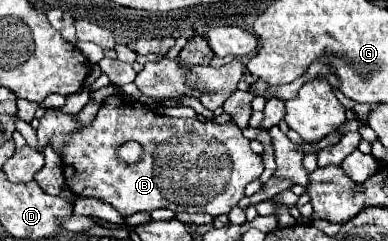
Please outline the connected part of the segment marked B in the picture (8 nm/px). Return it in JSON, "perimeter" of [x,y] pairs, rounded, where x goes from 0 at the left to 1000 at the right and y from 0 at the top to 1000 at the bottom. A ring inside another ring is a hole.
{"perimeter":[[[309,390],[284,398],[263,423],[247,490],[227,523],[201,523],[180,473],[160,473],[149,456],[119,456],[103,490],[98,523],[98,631],[113,622],[119,598],[134,598],[144,631],[155,622],[165,664],[165,730],[175,780],[201,813],[237,813],[289,846],[314,896],[335,896],[351,880],[392,880],[397,863],[438,863],[443,880],[526,880],[541,896],[588,888],[598,855],[629,813],[629,780],[639,755],[660,747],[675,705],[675,647],[649,631],[644,581],[629,573],[624,539],[603,506],[557,515],[485,490],[438,490],[418,473],[397,473],[356,415]],[[325,581],[351,581],[371,606],[371,639],[361,672],[325,689],[314,680],[294,614]]]}

